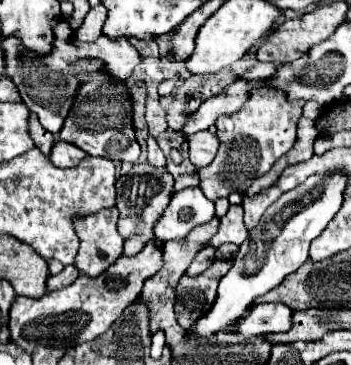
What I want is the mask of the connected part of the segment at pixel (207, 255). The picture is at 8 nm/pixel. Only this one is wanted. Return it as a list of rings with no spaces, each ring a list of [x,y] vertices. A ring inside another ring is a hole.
[[[206,247],[202,249],[194,258],[191,265],[186,271],[189,276],[196,276],[202,273],[204,270],[209,268],[212,262],[215,260],[213,258],[215,255],[215,250],[211,247]]]

